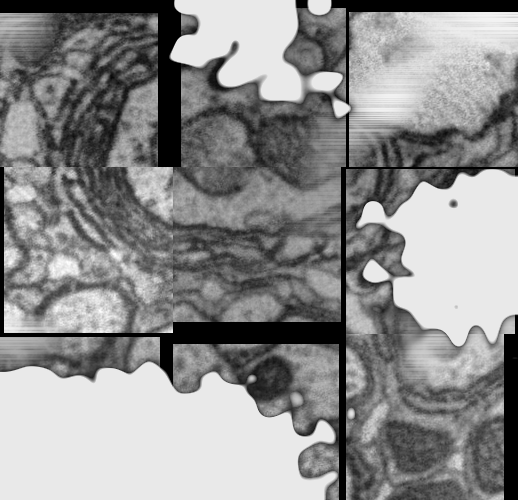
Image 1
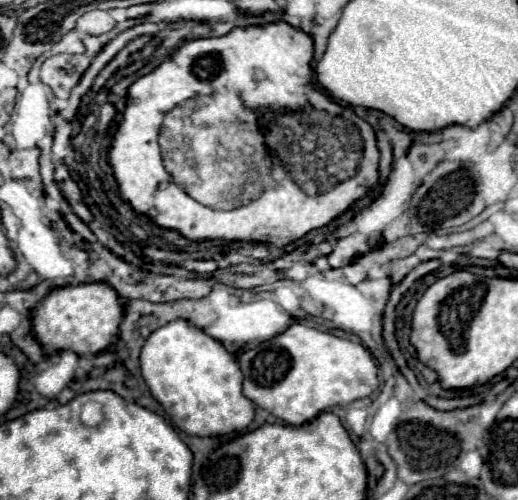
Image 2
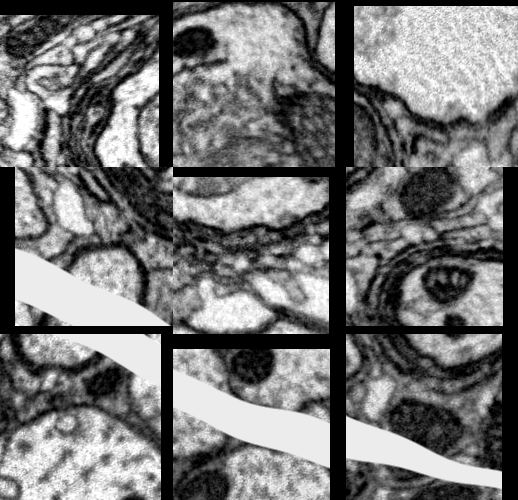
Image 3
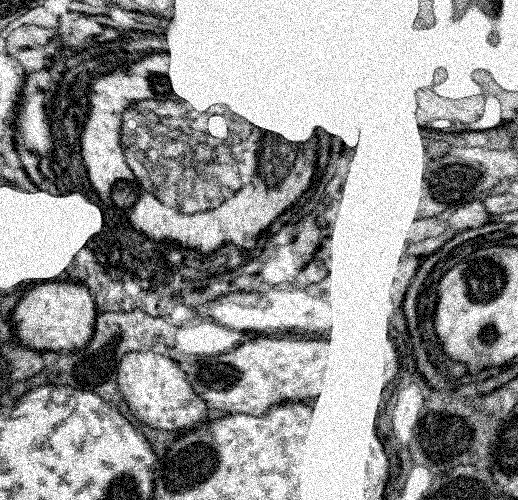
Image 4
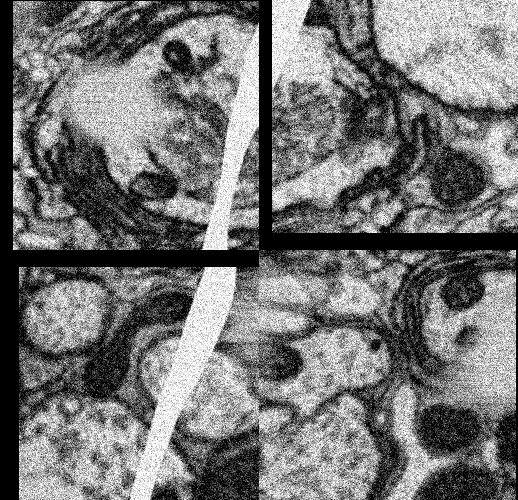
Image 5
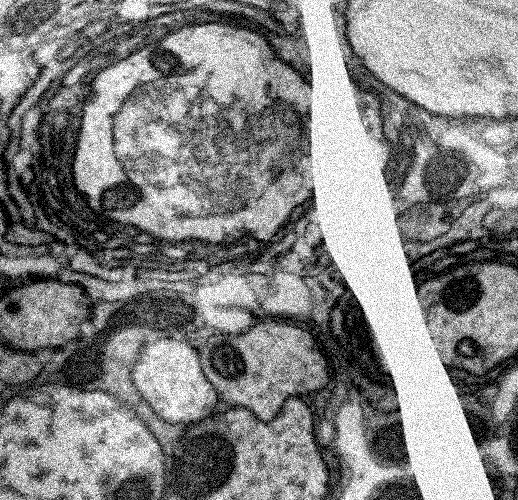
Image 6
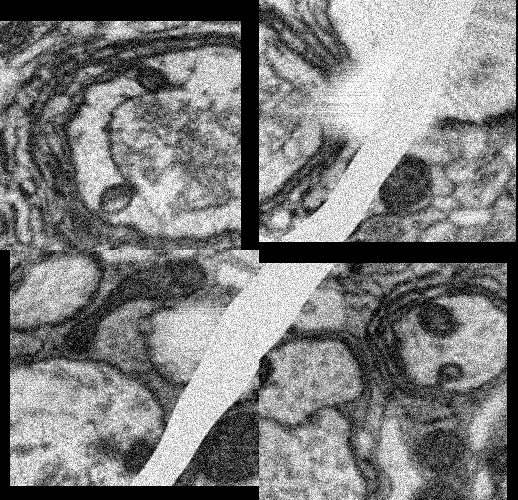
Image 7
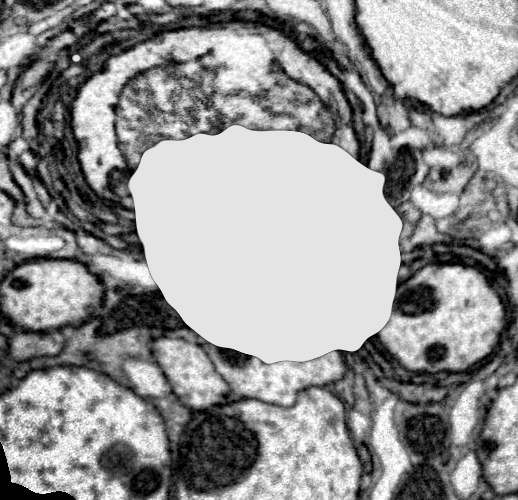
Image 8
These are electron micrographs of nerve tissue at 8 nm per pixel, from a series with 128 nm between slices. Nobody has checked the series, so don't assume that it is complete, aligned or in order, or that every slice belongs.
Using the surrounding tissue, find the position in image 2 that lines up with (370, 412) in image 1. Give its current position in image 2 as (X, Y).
(384, 412)

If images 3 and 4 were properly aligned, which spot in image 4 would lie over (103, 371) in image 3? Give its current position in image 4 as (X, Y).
(95, 360)

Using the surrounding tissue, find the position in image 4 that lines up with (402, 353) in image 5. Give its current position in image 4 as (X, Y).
(408, 351)

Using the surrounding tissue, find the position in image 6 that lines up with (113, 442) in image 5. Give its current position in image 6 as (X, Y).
(97, 434)

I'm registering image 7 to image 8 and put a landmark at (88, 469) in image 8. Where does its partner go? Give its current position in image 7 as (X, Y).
(83, 445)

